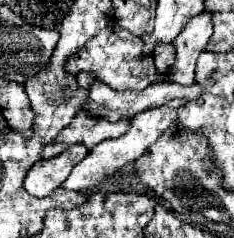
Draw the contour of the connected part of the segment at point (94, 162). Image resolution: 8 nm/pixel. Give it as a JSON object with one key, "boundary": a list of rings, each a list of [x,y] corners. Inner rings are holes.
{"boundary":[[[166,104],[166,106],[162,106],[162,108],[150,108],[144,110],[144,112],[140,112],[140,114],[136,114],[136,116],[132,118],[130,128],[126,130],[126,134],[122,134],[120,138],[114,138],[114,140],[104,140],[104,142],[100,142],[94,150],[90,150],[90,154],[88,154],[80,164],[74,166],[72,174],[70,174],[68,180],[64,182],[64,188],[66,188],[66,190],[92,190],[94,186],[102,184],[106,178],[114,176],[114,174],[116,174],[120,168],[124,168],[126,164],[136,162],[136,160],[160,138],[160,134],[162,134],[170,124],[174,124],[176,121],[177,111],[172,108],[170,104]]]}

